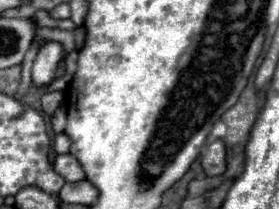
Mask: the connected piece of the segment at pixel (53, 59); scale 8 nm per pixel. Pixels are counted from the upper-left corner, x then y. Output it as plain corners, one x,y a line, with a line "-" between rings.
48,41
42,45
42,49
36,55
34,67
32,67
32,83
34,85
48,85
58,69
58,63
64,57
64,45
58,41

